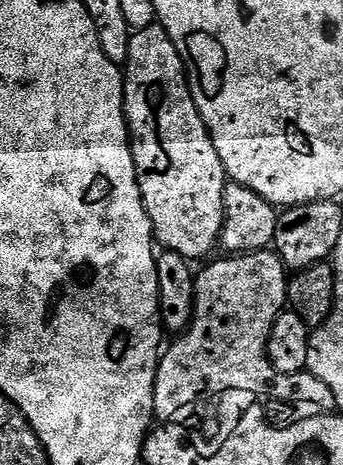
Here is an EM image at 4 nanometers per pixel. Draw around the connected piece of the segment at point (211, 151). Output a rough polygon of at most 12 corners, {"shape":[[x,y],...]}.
{"shape":[[132,34],[123,105],[156,244],[206,260],[229,180],[179,47]]}

